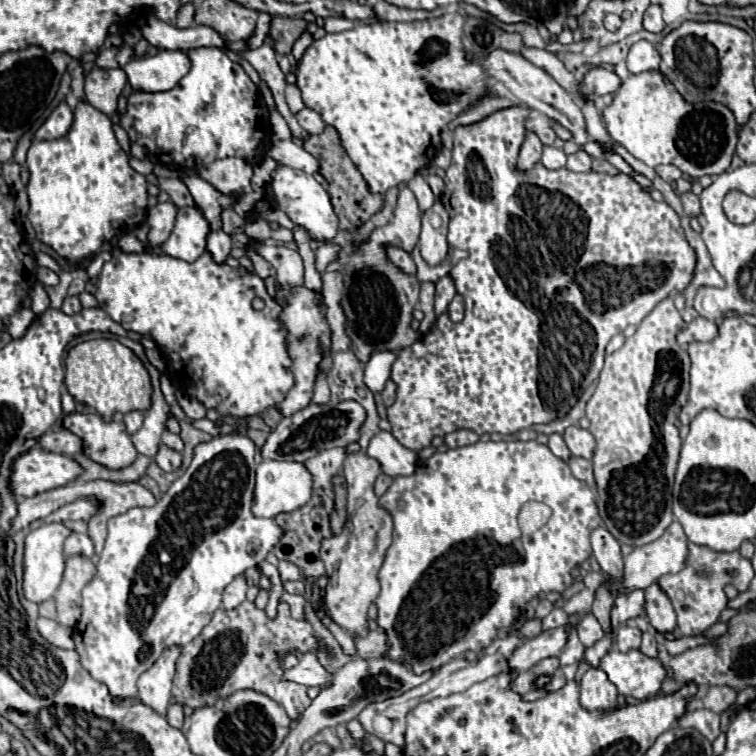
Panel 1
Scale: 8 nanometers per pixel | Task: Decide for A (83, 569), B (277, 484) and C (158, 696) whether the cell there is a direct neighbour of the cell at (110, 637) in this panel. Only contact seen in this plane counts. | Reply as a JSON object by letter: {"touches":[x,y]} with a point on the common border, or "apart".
{"A":{"touches":[88,582]},"B":{"touches":[253,498]},"C":{"touches":[152,665]}}

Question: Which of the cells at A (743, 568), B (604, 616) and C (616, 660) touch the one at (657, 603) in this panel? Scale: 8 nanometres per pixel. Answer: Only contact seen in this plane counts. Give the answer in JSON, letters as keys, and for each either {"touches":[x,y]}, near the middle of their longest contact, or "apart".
{"A":{"touches":[670,602]},"B":"apart","C":"apart"}

